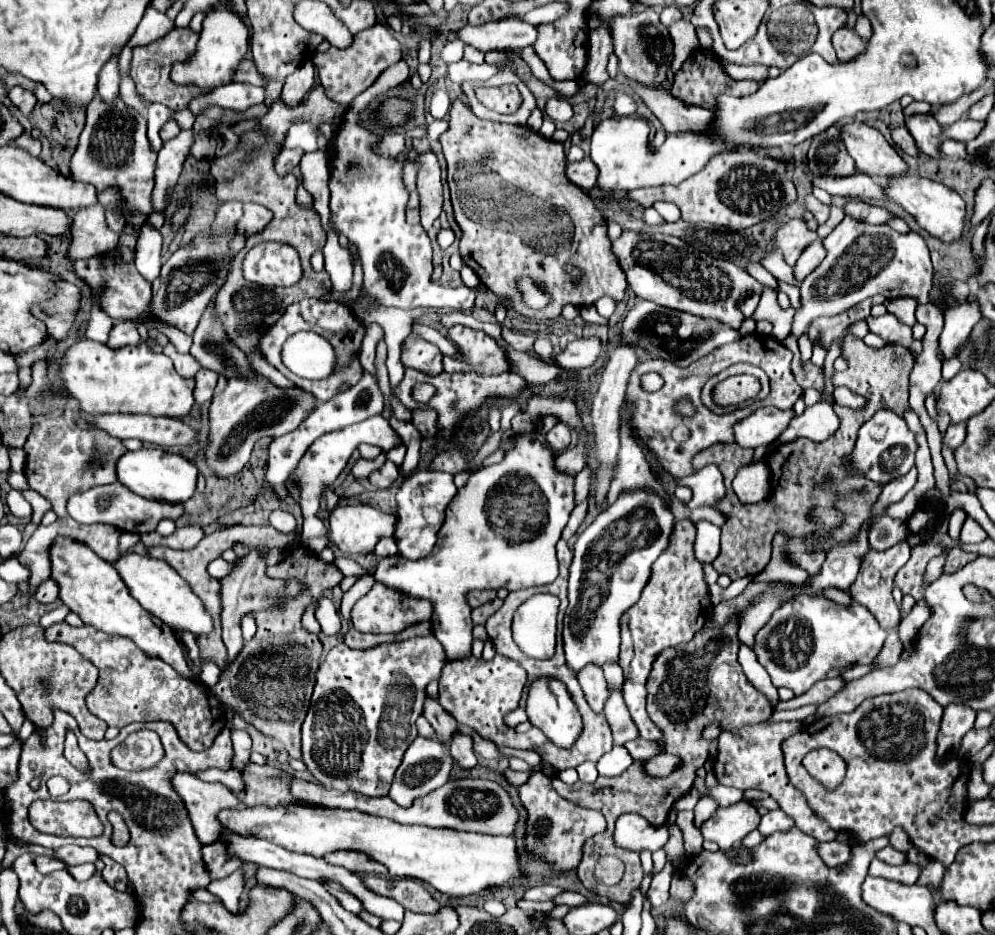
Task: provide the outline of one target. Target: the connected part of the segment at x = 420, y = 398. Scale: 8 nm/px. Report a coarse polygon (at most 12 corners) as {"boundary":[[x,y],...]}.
{"boundary":[[417,384],[413,398],[417,402],[427,402],[435,388],[429,384]]}

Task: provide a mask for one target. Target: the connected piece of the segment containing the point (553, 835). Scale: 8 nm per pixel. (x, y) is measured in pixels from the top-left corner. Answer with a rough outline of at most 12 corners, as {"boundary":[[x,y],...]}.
{"boundary":[[551,778],[517,788],[527,810],[525,852],[569,872],[589,836],[605,830],[597,810],[561,798]]}

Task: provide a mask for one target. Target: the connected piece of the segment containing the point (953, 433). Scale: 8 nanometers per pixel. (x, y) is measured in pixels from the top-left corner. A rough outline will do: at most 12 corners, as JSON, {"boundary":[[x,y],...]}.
{"boundary":[[965,422],[951,424],[945,444],[955,450],[967,436]]}

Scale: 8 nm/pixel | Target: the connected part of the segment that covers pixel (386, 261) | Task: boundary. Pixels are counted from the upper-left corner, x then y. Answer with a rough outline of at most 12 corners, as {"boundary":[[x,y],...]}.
{"boundary":[[389,66],[327,148],[335,228],[381,306],[473,308],[431,282],[431,240],[405,222],[401,164],[359,112],[407,80]]}

